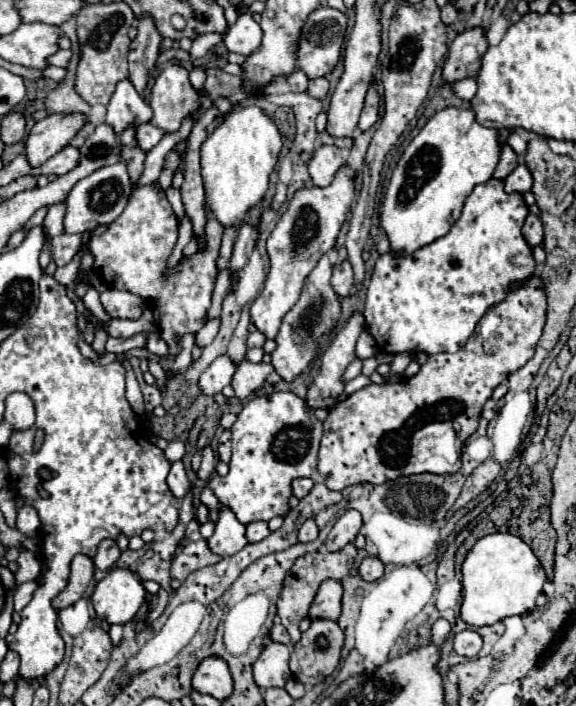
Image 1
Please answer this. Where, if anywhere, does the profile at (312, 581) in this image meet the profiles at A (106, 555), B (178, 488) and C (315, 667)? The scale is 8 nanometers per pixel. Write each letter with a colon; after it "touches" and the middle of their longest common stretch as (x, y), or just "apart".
A: apart
B: apart
C: touches (297, 642)

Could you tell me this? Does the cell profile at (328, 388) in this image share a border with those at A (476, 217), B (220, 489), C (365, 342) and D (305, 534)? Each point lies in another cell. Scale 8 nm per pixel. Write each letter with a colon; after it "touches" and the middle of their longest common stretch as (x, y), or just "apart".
A: touches (364, 320)
B: touches (309, 405)
C: touches (356, 342)
D: apart

